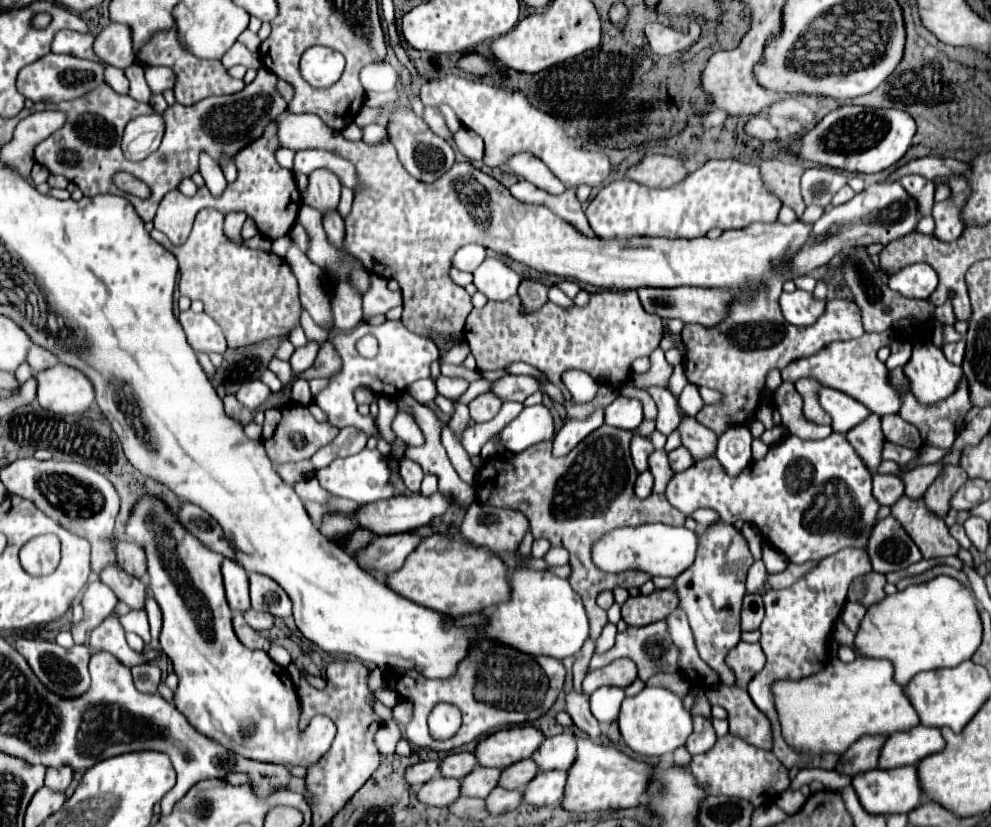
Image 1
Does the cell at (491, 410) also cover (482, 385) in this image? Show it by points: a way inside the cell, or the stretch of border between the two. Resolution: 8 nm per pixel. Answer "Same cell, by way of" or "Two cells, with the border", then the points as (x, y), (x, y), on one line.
Two cells, with the border (468, 405), (474, 398), (476, 398), (476, 396), (479, 396), (480, 394), (486, 392)

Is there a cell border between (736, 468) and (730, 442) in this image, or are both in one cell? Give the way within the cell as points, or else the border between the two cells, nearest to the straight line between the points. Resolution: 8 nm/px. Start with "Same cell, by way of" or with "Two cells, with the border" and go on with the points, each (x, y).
Same cell, by way of (725, 456), (723, 444)

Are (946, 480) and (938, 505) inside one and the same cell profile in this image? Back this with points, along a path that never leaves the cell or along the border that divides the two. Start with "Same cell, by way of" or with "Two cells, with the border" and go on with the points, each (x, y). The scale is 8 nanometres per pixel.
Same cell, by way of (946, 493)

